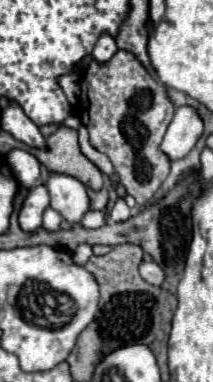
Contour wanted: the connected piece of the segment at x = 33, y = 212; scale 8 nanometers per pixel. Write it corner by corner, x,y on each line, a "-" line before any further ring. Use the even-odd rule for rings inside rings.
44,184
34,186
28,192
28,196
20,208
20,214
18,214
20,228
26,232
40,228
42,226
42,214
44,214
48,204
50,204
50,194
46,192
46,186

